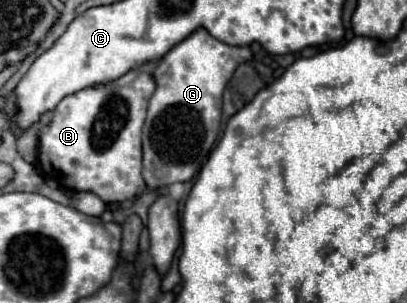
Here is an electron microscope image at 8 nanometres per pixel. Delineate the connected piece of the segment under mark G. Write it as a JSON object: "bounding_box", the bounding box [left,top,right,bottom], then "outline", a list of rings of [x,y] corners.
{"bounding_box":[142,29,252,189],"outline":[[[196,29],[184,41],[174,45],[160,61],[154,71],[156,91],[150,97],[148,117],[142,129],[142,177],[148,189],[158,189],[164,183],[178,183],[190,181],[204,163],[204,149],[206,157],[212,151],[218,131],[220,131],[220,113],[222,113],[222,95],[224,89],[234,73],[234,69],[242,63],[252,59],[250,47],[232,47],[218,39],[214,39],[206,29]]]}

